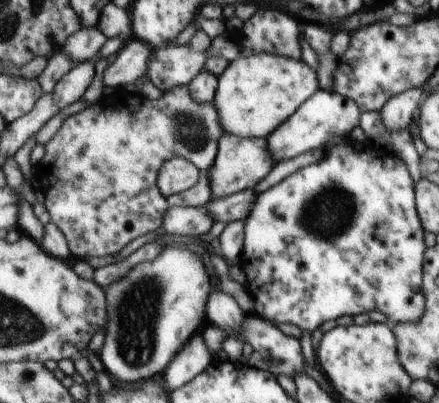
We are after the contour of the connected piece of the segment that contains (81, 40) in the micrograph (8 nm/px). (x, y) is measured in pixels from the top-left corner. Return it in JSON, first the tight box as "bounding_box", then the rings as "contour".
{"bounding_box":[64,28,109,63],"contour":[[[83,28],[69,39],[64,52],[77,63],[95,62],[108,40],[109,37],[100,28]]]}

